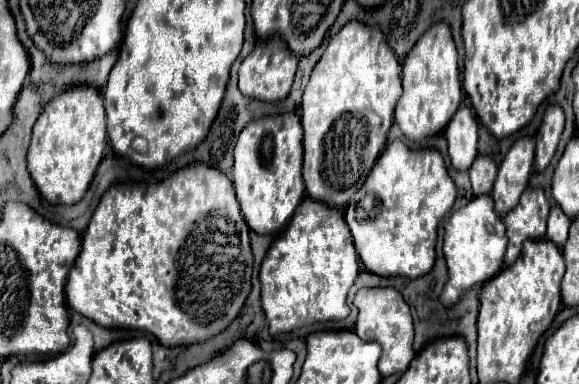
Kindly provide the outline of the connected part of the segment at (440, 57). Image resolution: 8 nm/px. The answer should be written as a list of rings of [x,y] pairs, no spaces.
[[[447,22],[433,24],[417,40],[417,46],[413,46],[413,50],[403,62],[401,80],[403,94],[395,108],[395,122],[401,132],[413,142],[441,132],[453,116],[453,110],[457,110],[457,106],[461,104],[461,76],[457,68],[457,50]]]

